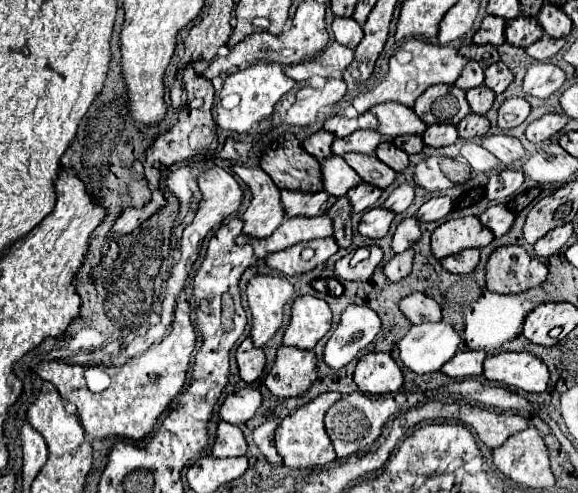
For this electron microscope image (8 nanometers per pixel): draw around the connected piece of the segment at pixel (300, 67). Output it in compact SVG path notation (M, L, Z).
M333 42L317 58L299 62L295 66L287 66L285 76L293 80L309 80L311 76L329 78L337 72L343 72L351 62L353 62L353 50L347 46L341 46L339 42Z

